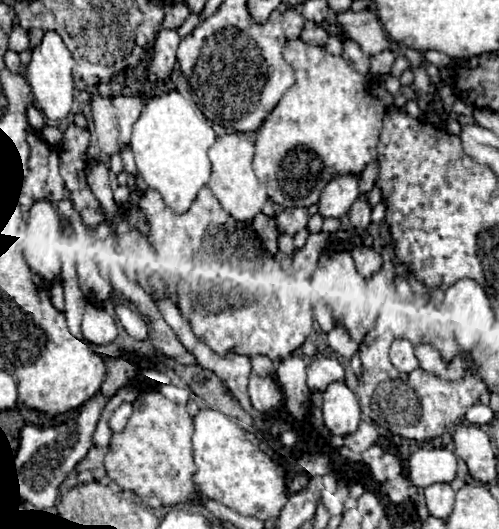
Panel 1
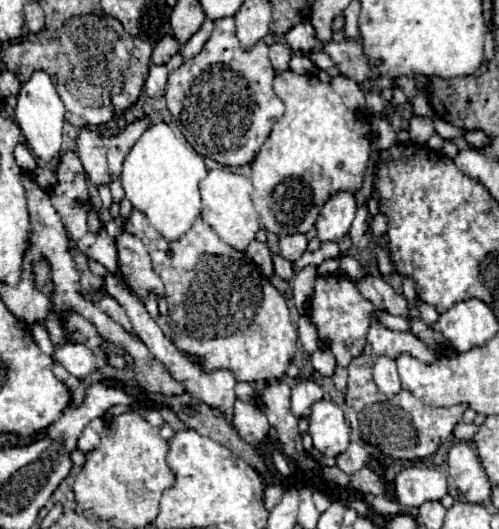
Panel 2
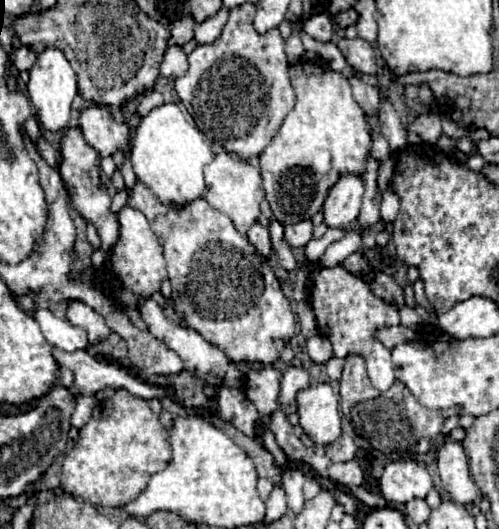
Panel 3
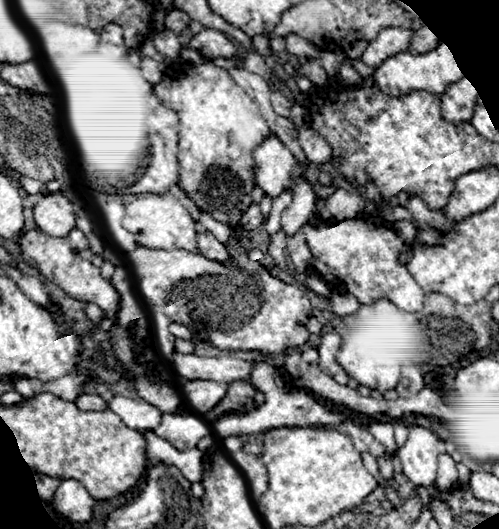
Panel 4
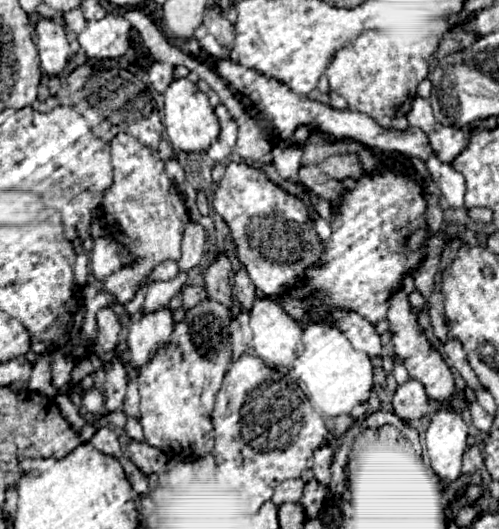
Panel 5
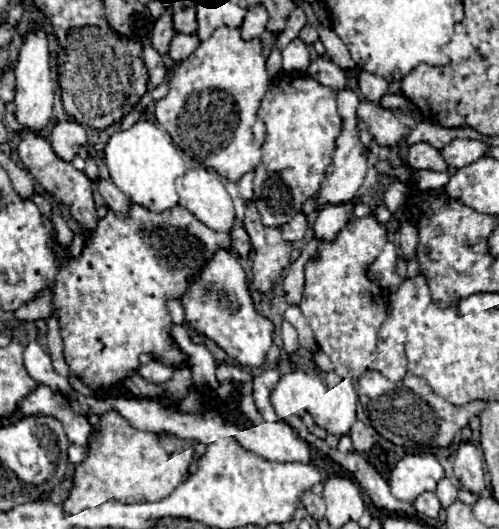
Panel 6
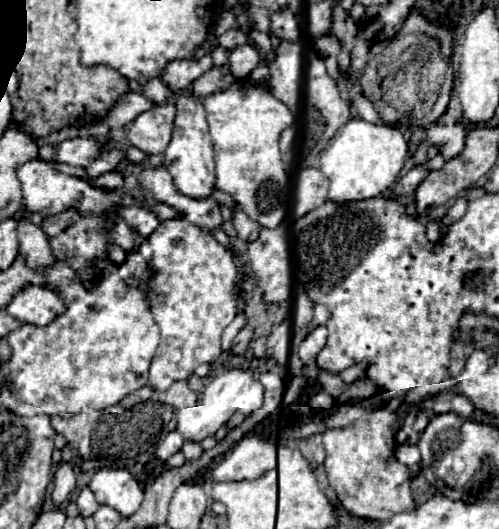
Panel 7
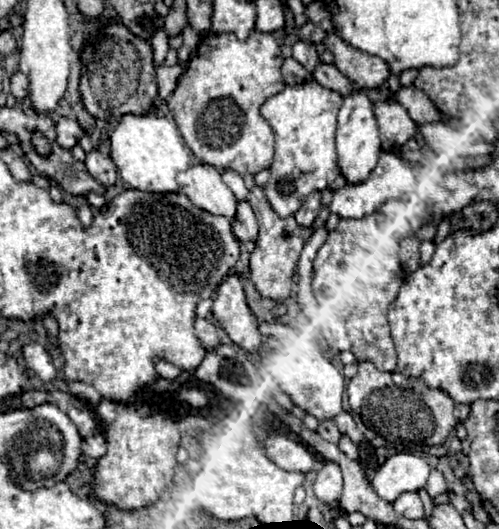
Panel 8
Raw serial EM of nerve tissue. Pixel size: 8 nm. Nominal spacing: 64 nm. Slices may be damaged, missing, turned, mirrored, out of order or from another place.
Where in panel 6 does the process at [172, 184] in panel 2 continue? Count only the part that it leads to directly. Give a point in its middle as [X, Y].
[144, 163]

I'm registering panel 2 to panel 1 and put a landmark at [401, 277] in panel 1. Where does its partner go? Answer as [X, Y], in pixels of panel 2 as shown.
[400, 300]

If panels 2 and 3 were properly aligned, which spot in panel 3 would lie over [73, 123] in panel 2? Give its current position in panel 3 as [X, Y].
[83, 101]

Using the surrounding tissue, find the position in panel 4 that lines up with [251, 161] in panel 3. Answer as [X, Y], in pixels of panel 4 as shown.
[167, 189]

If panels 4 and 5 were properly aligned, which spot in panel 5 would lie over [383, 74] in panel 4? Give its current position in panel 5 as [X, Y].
[15, 349]

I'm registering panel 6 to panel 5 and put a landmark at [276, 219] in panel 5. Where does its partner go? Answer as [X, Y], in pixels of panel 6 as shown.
[214, 317]

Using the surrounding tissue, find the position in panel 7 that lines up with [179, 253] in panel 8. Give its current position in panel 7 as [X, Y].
[333, 256]

